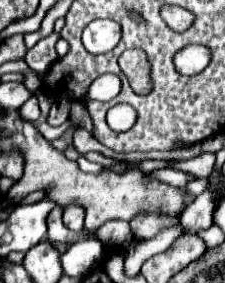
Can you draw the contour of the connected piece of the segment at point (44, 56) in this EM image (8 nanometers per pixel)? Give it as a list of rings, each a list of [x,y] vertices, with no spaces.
[[[54,32],[54,34],[50,34],[50,36],[44,38],[44,40],[40,40],[34,48],[30,48],[30,50],[26,52],[26,62],[28,62],[28,66],[30,66],[34,72],[44,74],[44,72],[48,70],[48,66],[58,58],[58,54],[56,54],[56,50],[54,50],[54,44],[56,44],[58,38],[60,38],[60,36]]]

